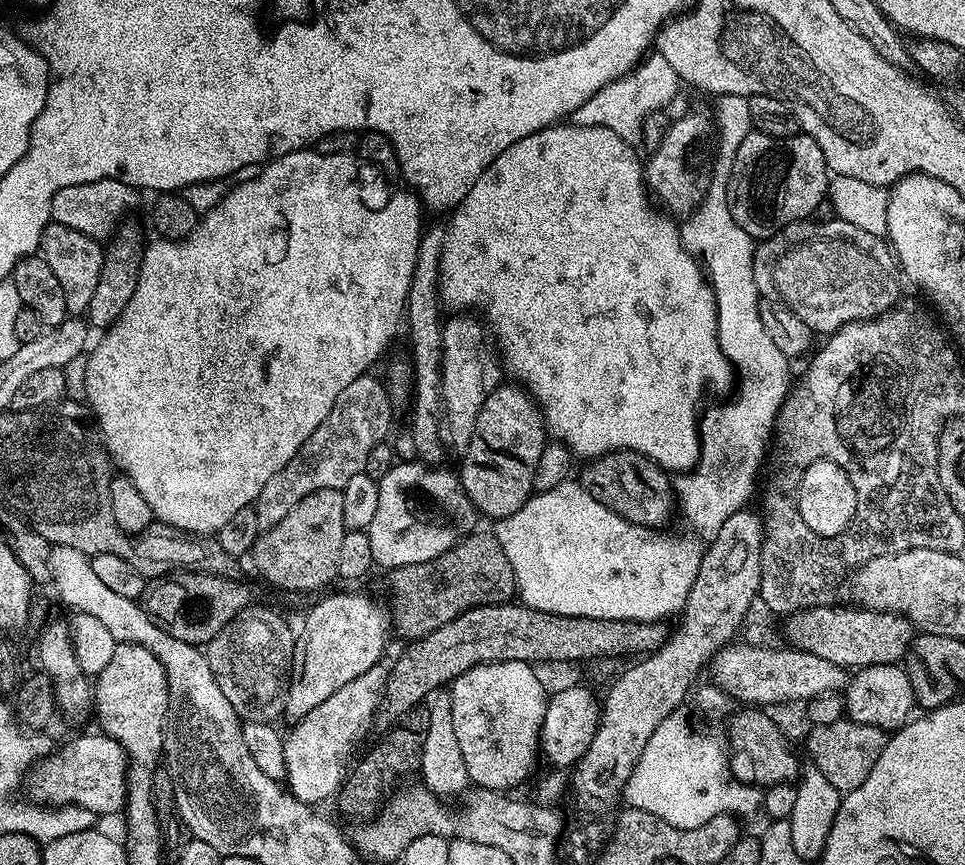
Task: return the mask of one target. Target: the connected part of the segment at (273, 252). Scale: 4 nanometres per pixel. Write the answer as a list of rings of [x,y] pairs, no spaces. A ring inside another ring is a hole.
[[[305,150],[303,152],[291,152],[285,156],[277,156],[276,159],[269,160],[267,164],[263,165],[259,174],[250,182],[242,182],[237,188],[228,192],[226,198],[222,198],[222,202],[218,202],[218,206],[214,206],[214,210],[203,213],[196,229],[185,240],[153,239],[153,244],[149,243],[147,245],[146,255],[140,261],[140,277],[138,278],[138,286],[134,290],[134,298],[130,298],[126,310],[101,335],[104,337],[97,342],[96,349],[94,349],[94,344],[91,351],[87,353],[87,403],[90,405],[91,415],[98,425],[98,431],[104,441],[104,446],[108,449],[109,457],[115,463],[116,460],[120,463],[119,471],[123,475],[129,476],[134,482],[134,486],[138,486],[142,498],[146,498],[146,502],[150,502],[153,517],[159,523],[168,524],[170,527],[183,532],[219,534],[222,526],[226,526],[226,522],[230,522],[230,518],[234,518],[234,514],[238,514],[238,510],[255,505],[258,494],[262,494],[262,486],[266,486],[266,482],[270,482],[270,478],[274,478],[274,474],[278,474],[278,470],[282,470],[282,466],[286,466],[286,462],[290,462],[290,458],[294,458],[294,454],[298,454],[298,450],[302,450],[306,438],[310,438],[310,434],[314,434],[314,430],[318,430],[318,426],[322,426],[322,422],[326,422],[334,402],[338,402],[338,394],[342,394],[342,390],[346,390],[346,386],[350,386],[350,382],[354,382],[354,378],[363,376],[369,370],[372,370],[372,367],[376,364],[376,359],[383,354],[384,347],[395,338],[396,331],[399,328],[401,331],[402,321],[404,320],[404,303],[410,290],[410,278],[414,274],[414,262],[418,258],[418,246],[422,235],[422,227],[420,228],[420,212],[422,213],[420,197],[416,195],[415,191],[403,190],[404,192],[394,193],[385,202],[384,208],[367,208],[364,205],[363,198],[360,197],[360,188],[356,185],[356,164],[358,165],[357,157],[347,152],[322,154],[315,150]]]

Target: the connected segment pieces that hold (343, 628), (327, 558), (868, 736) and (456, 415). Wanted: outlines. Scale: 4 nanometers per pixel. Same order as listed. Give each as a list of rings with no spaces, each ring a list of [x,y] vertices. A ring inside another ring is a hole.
[[[336,592],[318,601],[309,610],[304,629],[298,632],[298,648],[302,659],[288,686],[284,716],[292,722],[300,720],[310,714],[310,710],[322,706],[346,683],[379,665],[384,660],[388,632],[390,636],[389,609],[360,592]]]
[[[319,488],[314,494],[302,498],[282,522],[257,535],[256,544],[252,547],[250,560],[256,563],[260,576],[268,584],[288,592],[316,592],[337,579],[338,549],[342,547],[342,538],[346,529],[342,518],[342,494],[339,488]]]
[[[850,719],[830,724],[818,724],[808,736],[807,759],[822,772],[823,777],[841,794],[853,792],[874,770],[874,762],[882,758],[882,750],[888,745],[889,733],[878,726],[866,726]]]
[[[452,314],[445,319],[440,369],[444,447],[448,450],[452,448],[464,450],[474,438],[474,426],[478,414],[482,414],[482,402],[486,402],[486,398],[490,398],[490,394],[502,383],[501,357],[490,339],[489,329],[475,315]]]

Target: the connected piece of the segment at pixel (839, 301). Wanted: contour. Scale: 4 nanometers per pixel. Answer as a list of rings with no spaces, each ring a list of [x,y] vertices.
[[[839,218],[824,221],[816,219],[794,222],[778,230],[778,234],[757,243],[752,265],[754,282],[761,297],[798,314],[798,318],[802,318],[802,322],[806,322],[806,326],[810,326],[816,334],[837,332],[842,326],[853,324],[856,320],[873,320],[896,307],[901,299],[900,284],[896,281],[898,261],[887,239],[866,234],[866,230],[858,230],[858,226]]]

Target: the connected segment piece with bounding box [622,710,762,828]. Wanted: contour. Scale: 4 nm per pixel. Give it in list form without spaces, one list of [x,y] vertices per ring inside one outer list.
[[[677,710],[666,717],[646,742],[646,750],[642,750],[622,793],[627,807],[646,808],[676,828],[697,828],[719,816],[745,818],[759,813],[761,789],[736,779],[725,745],[712,736],[692,736],[692,728],[682,713]]]

